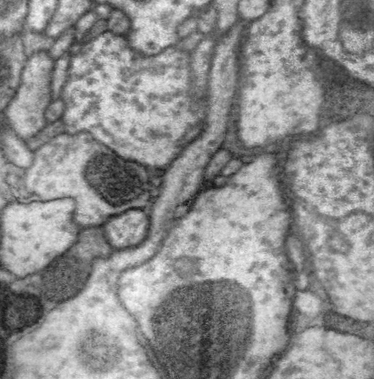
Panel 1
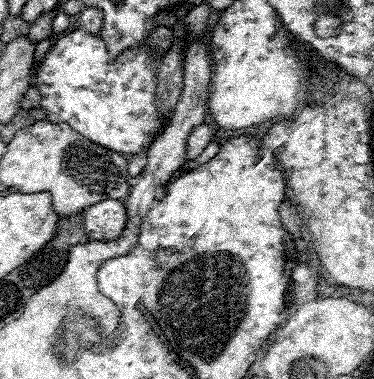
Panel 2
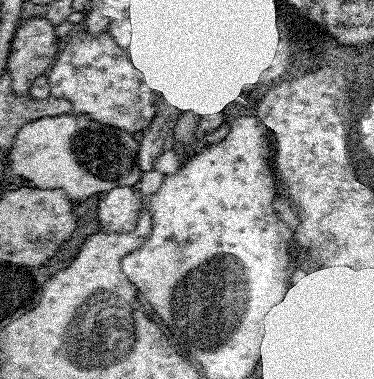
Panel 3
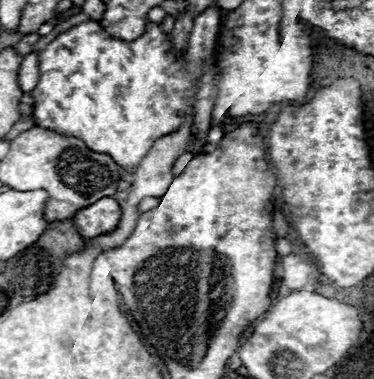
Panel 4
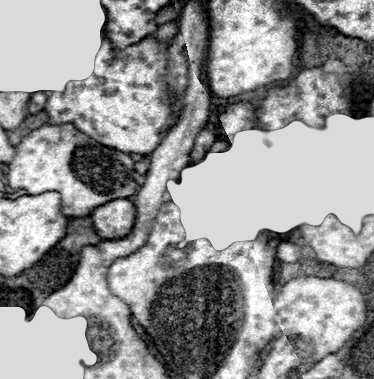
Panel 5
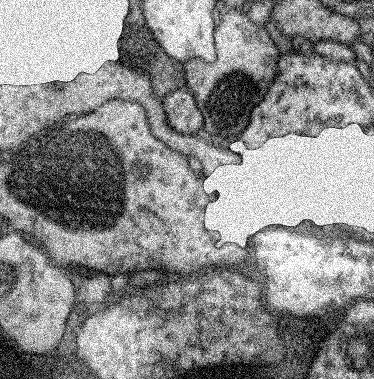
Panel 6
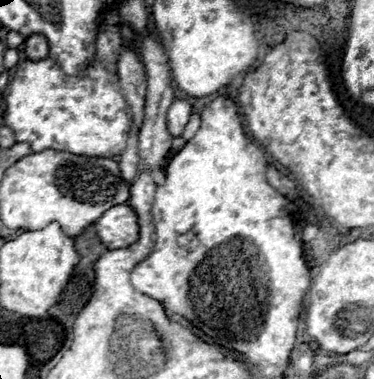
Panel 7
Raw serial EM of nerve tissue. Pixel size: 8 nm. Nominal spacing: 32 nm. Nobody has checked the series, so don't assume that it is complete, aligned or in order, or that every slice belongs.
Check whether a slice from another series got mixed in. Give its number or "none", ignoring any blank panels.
none

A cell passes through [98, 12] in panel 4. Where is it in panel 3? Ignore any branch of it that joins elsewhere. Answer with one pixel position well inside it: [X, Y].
[97, 21]

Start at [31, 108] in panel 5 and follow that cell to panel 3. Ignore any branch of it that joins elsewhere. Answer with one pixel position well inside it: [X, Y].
[39, 88]

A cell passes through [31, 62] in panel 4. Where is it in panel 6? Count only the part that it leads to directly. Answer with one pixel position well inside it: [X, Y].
[331, 49]

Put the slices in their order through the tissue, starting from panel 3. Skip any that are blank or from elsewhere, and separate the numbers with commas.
3, 7, 2, 5, 1, 6, 4

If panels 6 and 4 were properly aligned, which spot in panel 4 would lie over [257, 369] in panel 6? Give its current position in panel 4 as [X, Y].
[367, 105]

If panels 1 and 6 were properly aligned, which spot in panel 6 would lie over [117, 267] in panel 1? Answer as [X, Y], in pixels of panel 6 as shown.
[144, 99]

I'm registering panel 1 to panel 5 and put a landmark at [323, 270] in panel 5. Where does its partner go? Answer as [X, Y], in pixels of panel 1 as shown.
[340, 322]

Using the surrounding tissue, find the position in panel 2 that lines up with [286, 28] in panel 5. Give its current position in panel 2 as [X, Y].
[291, 65]

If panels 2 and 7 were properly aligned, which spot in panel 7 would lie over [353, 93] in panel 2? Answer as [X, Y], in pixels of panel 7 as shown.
[297, 44]

